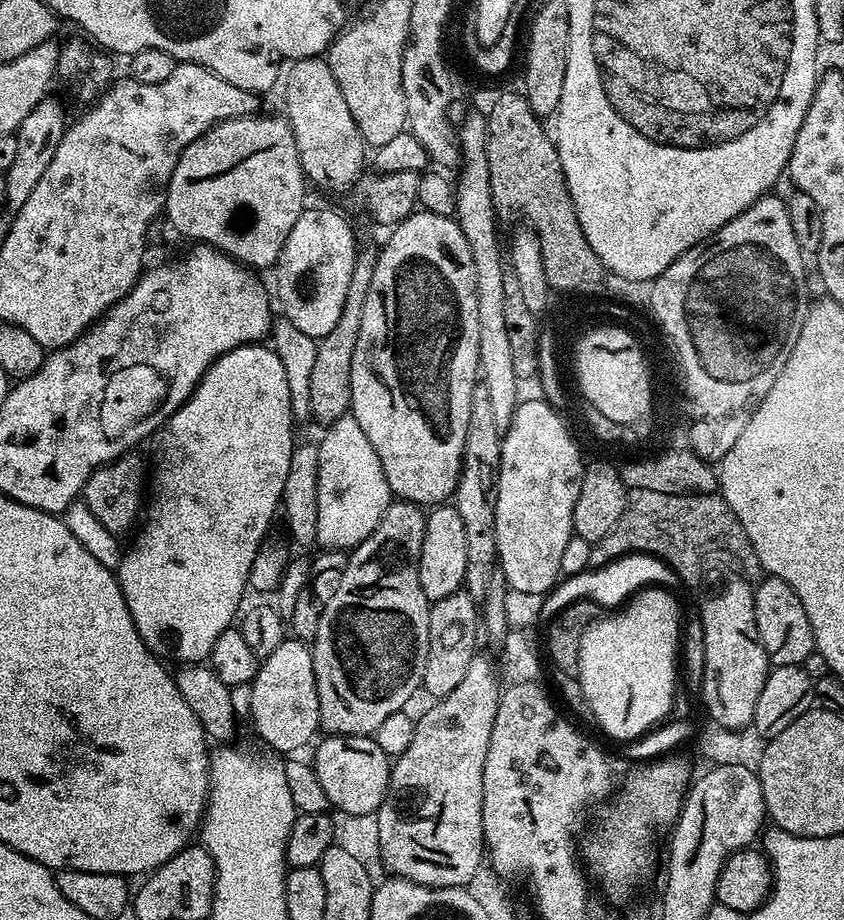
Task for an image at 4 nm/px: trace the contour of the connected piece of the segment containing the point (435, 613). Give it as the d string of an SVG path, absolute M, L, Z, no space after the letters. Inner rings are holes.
M465 590L450 594L446 598L435 601L430 610L430 646L426 658L426 674L424 675L423 691L428 691L432 698L450 694L466 670L470 662L478 655L476 648L476 632L481 631L482 616L478 611L478 601Z

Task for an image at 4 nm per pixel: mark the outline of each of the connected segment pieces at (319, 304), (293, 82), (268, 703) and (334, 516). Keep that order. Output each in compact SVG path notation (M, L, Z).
M307 207L290 230L276 263L276 290L283 317L315 340L334 330L346 302L357 255L354 232L340 213Z
M311 56L309 60L297 60L287 69L282 80L283 88L285 108L283 111L286 113L288 125L292 127L305 177L328 192L340 192L343 188L350 187L352 183L355 185L361 179L360 171L364 168L366 145L358 130L358 122L354 122L354 114L350 114L350 106L346 106L346 98L342 98L342 90L338 82L334 82L334 74L327 59Z
M285 638L273 653L261 659L260 669L251 685L252 693L246 708L252 711L252 724L257 734L272 747L269 749L273 753L296 754L299 748L313 743L312 735L321 731L319 696L312 650L305 641Z
M352 415L338 418L333 424L327 425L325 432L328 433L318 440L320 453L318 454L316 544L324 550L351 550L366 538L370 538L370 534L374 534L378 522L382 522L382 514L386 514L394 497L386 482L382 462L374 446L370 446L370 438L362 434L362 426L358 426Z

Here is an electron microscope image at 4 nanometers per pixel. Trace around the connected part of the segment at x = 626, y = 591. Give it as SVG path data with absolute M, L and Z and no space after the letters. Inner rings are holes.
M632 553L612 560L604 567L588 569L576 575L563 577L549 593L541 599L540 616L544 622L551 621L566 606L578 600L592 600L602 608L616 608L630 597L647 587L665 587L669 590L679 585L676 571L658 559L657 556L644 553Z

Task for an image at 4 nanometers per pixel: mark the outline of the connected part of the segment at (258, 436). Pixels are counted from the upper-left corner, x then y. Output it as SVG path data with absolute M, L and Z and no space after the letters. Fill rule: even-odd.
M257 342L254 344L243 344L234 350L230 350L226 354L222 354L216 361L210 365L206 374L201 378L196 389L190 394L190 398L180 409L173 414L163 428L158 433L158 441L160 440L160 449L157 450L156 456L160 461L156 464L156 469L151 469L150 472L150 492L152 488L152 505L147 505L146 516L148 512L148 521L144 524L144 529L140 532L140 537L133 542L132 545L127 545L126 551L120 557L120 566L118 569L118 579L120 581L120 589L126 598L126 606L130 610L130 614L134 618L134 626L138 630L138 634L142 638L142 642L150 649L156 656L168 660L180 660L176 662L204 662L209 659L214 650L214 642L218 642L218 634L222 634L227 628L233 627L234 621L237 619L238 613L236 611L240 608L240 599L243 598L244 592L248 588L248 575L252 569L254 558L258 554L258 550L265 543L264 535L268 532L268 527L272 524L272 519L276 516L276 510L281 507L281 500L283 498L283 487L286 484L287 471L290 470L291 454L294 447L294 439L292 440L292 424L294 425L294 417L292 414L292 403L290 402L290 386L286 386L286 370L282 370L282 362L278 362L278 354L272 351L271 347L265 346L263 343Z

